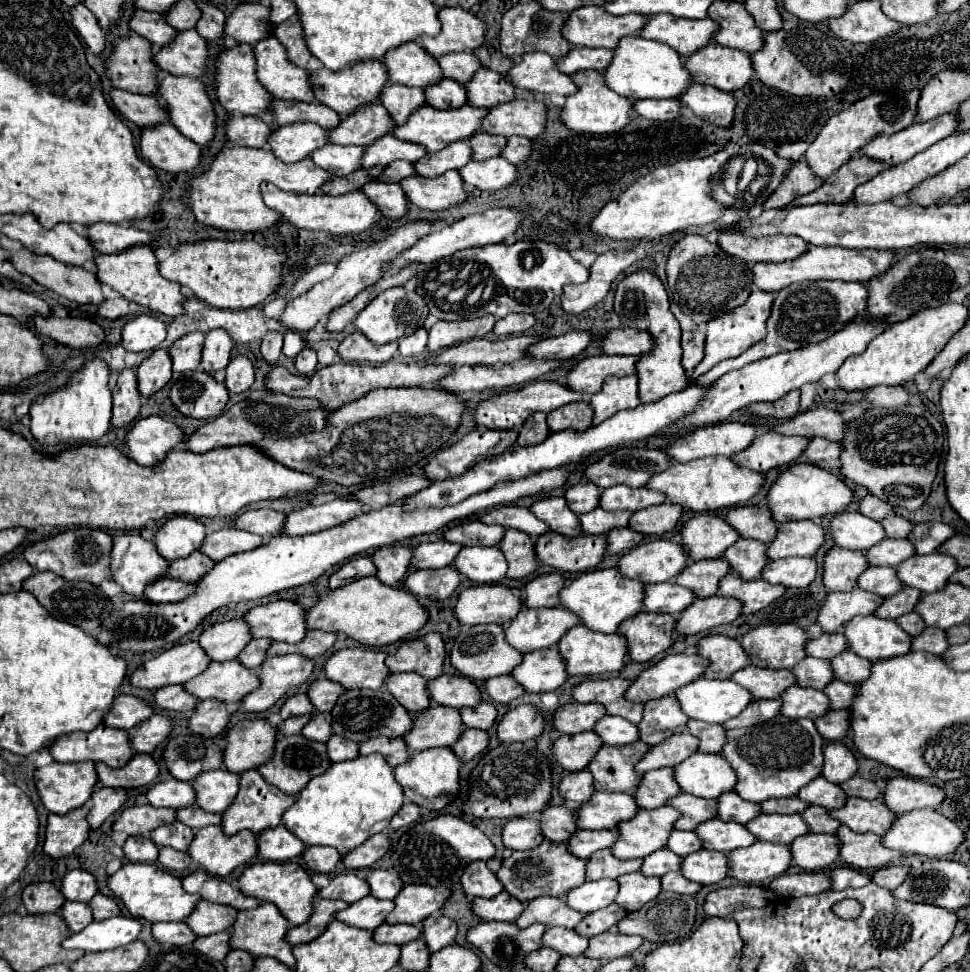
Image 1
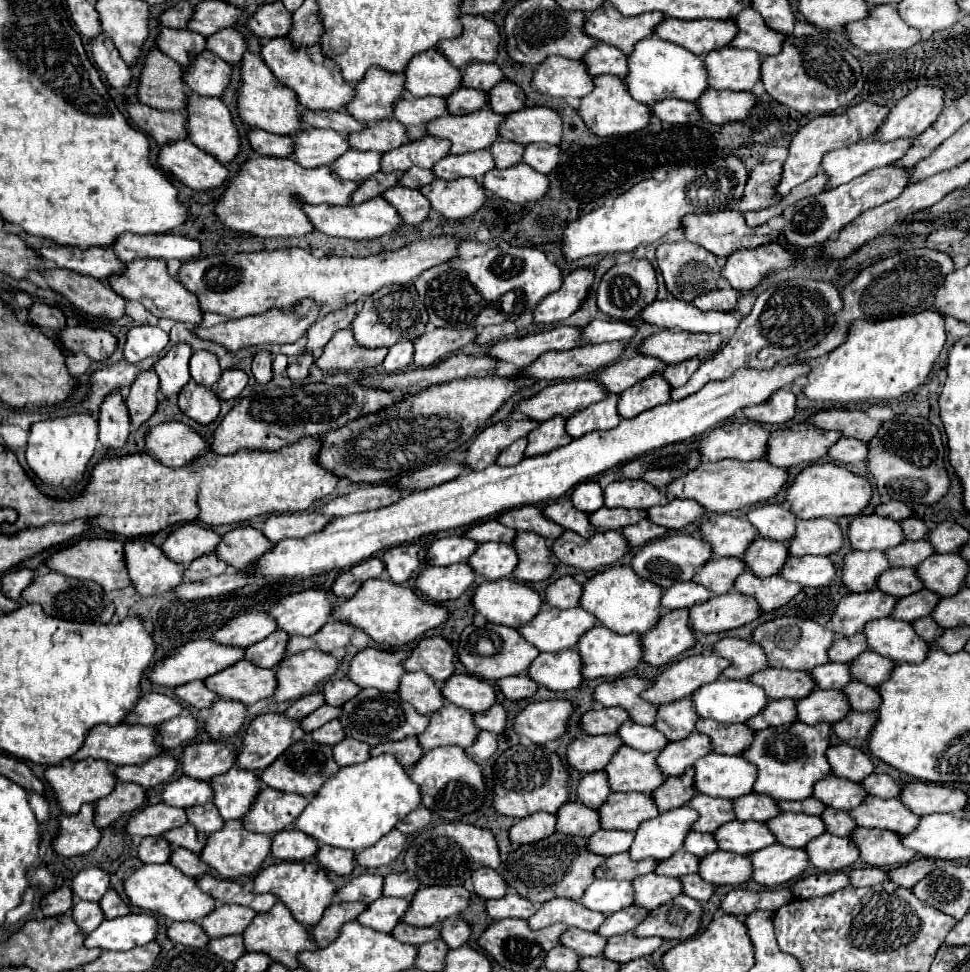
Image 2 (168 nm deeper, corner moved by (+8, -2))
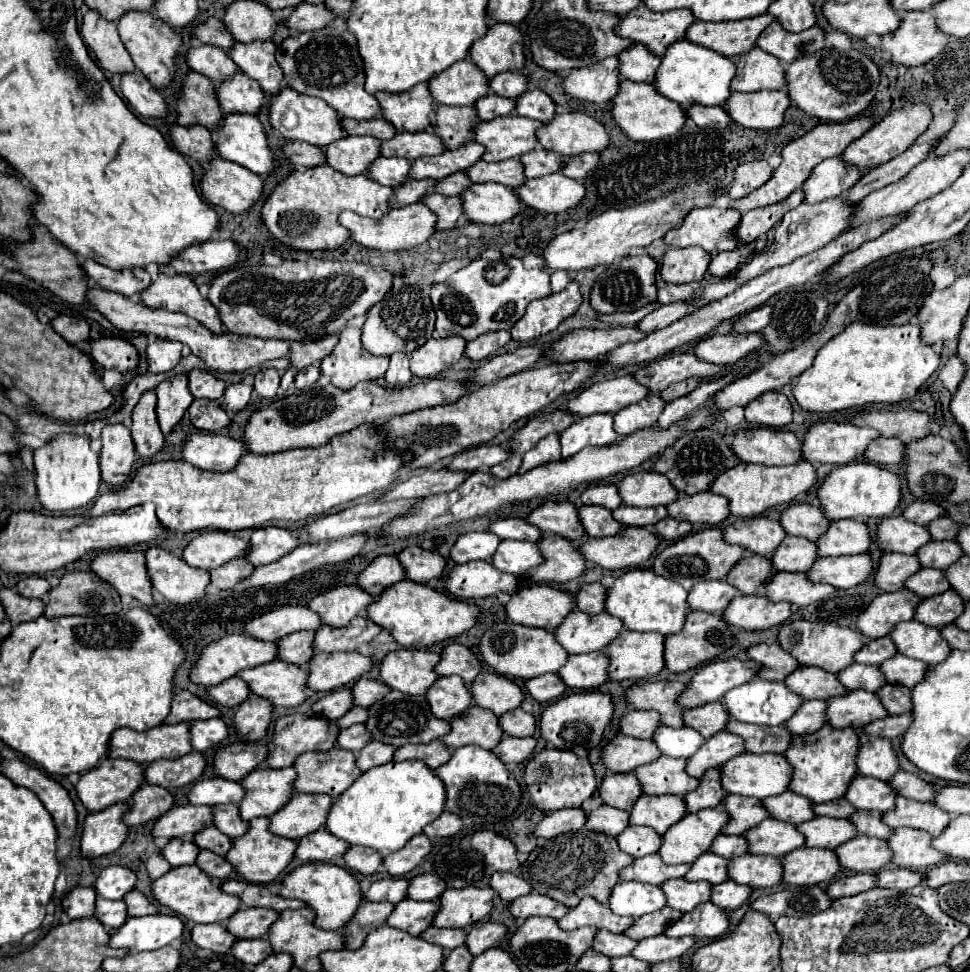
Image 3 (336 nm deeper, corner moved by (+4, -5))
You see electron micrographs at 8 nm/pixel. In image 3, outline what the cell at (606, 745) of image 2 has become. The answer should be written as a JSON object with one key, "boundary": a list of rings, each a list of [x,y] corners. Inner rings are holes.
{"boundary":[[[617,736],[603,750],[603,762],[611,772],[633,772],[643,764],[651,764],[661,756],[653,740]]]}

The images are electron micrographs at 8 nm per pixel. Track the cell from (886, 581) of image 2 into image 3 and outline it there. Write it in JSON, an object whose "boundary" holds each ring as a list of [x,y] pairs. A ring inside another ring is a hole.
{"boundary":[[[921,568],[915,576],[911,576],[905,584],[911,592],[929,598],[929,596],[937,596],[941,592],[947,592],[951,588],[949,580],[945,578],[943,570],[935,570],[935,568]]]}

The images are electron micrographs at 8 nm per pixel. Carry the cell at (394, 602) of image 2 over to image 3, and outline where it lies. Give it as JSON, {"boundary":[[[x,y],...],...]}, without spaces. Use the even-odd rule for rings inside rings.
{"boundary":[[[401,580],[399,584],[387,588],[387,592],[383,592],[383,596],[379,596],[377,602],[367,610],[367,618],[389,630],[403,648],[429,648],[437,642],[455,638],[473,628],[479,616],[481,612],[475,604],[457,600],[447,592],[439,592],[413,580]]]}

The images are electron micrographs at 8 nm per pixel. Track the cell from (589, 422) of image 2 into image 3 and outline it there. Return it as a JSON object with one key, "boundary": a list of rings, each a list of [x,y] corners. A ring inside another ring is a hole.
{"boundary":[[[585,416],[577,418],[571,428],[567,428],[561,442],[561,458],[567,460],[575,456],[585,446],[611,446],[617,442],[617,432],[613,430],[613,416]]]}

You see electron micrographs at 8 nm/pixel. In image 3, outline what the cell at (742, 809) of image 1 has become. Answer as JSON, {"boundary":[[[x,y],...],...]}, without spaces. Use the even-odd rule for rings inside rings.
{"boundary":[[[785,792],[783,796],[771,796],[771,798],[763,800],[763,804],[771,812],[773,818],[785,820],[791,824],[801,824],[801,822],[815,818],[813,802],[795,792]]]}

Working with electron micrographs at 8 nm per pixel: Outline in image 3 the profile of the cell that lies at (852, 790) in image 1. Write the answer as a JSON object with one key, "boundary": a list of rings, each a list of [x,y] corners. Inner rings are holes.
{"boundary":[[[899,770],[897,776],[893,776],[891,786],[895,788],[897,794],[907,796],[911,800],[923,800],[923,802],[931,802],[937,794],[937,790],[933,788],[933,784],[925,782],[923,778],[911,774],[911,772],[903,772]]]}

